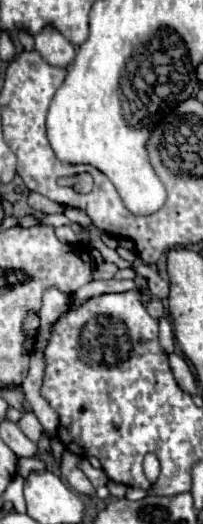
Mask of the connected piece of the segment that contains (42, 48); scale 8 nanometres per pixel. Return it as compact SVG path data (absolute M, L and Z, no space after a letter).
M46 27L44 31L40 31L40 35L34 37L34 41L36 41L36 51L52 67L68 69L72 65L72 61L76 57L76 49L56 29Z

